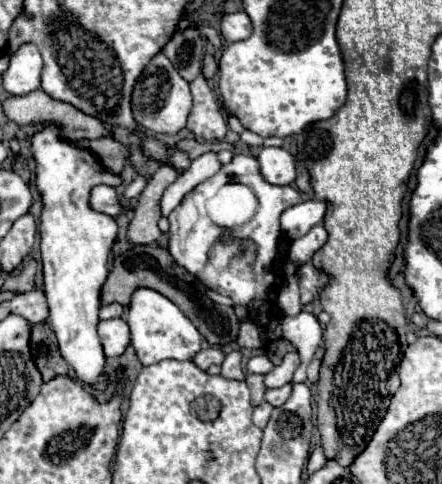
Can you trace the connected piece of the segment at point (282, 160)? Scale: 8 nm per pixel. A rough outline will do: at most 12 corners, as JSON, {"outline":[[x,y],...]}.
{"outline":[[262,148],[260,170],[270,184],[292,184],[294,156],[284,148]]}

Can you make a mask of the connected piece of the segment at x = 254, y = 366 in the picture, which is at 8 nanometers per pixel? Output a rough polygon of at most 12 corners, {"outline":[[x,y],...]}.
{"outline":[[268,356],[248,362],[248,372],[268,374],[274,364]]}

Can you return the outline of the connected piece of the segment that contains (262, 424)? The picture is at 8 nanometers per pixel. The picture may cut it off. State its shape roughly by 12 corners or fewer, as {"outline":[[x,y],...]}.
{"outline":[[262,402],[254,408],[252,420],[258,428],[266,428],[272,406]]}

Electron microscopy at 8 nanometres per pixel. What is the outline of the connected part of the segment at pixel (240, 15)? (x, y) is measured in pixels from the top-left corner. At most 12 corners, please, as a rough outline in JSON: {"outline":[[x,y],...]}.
{"outline":[[246,12],[226,14],[220,32],[226,44],[250,38]]}

